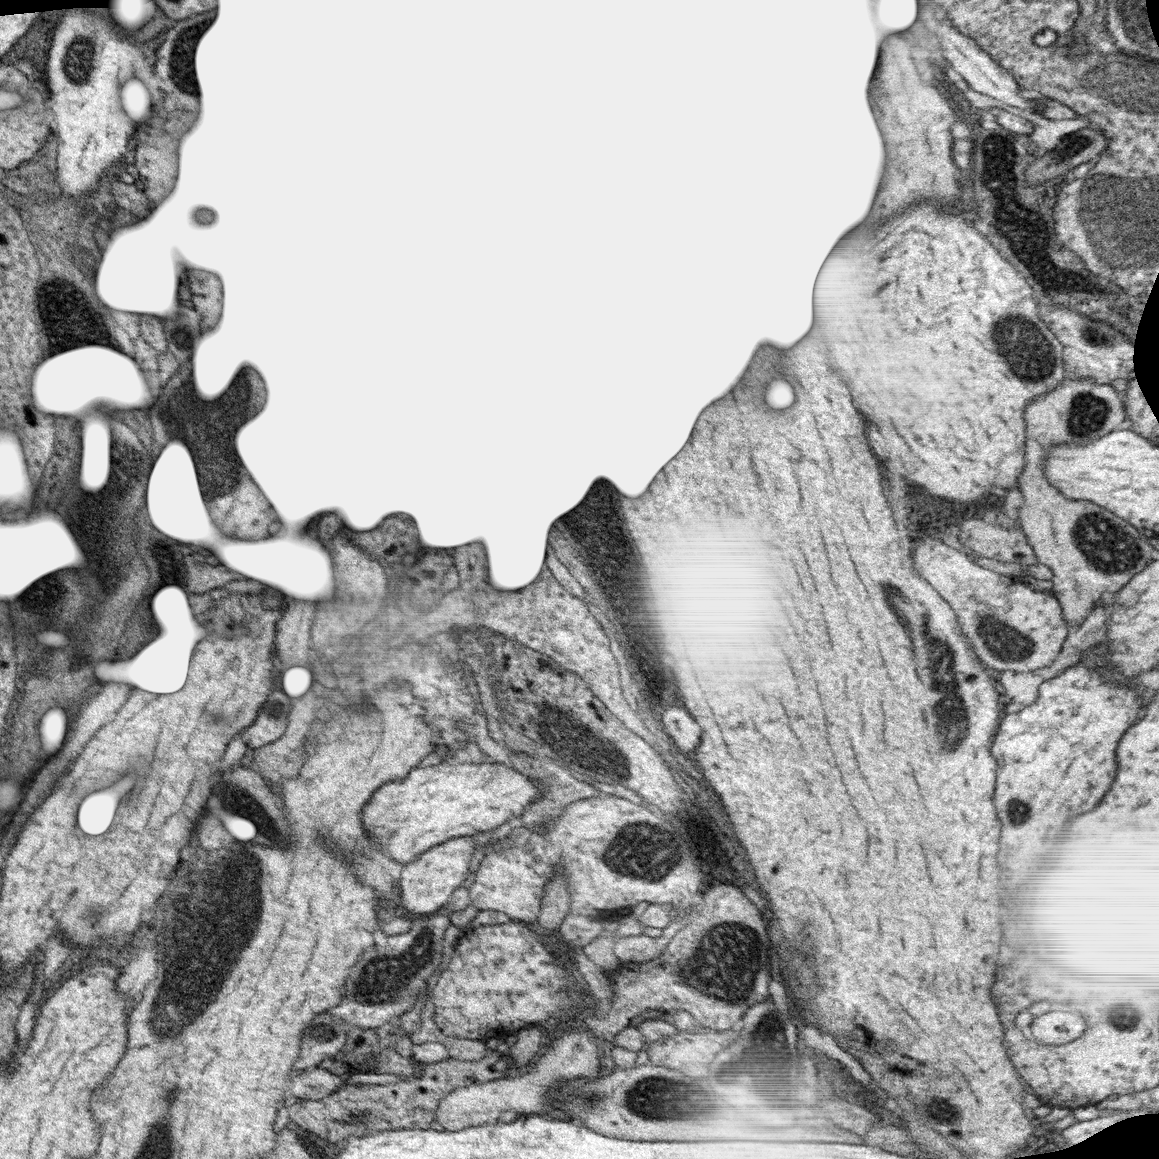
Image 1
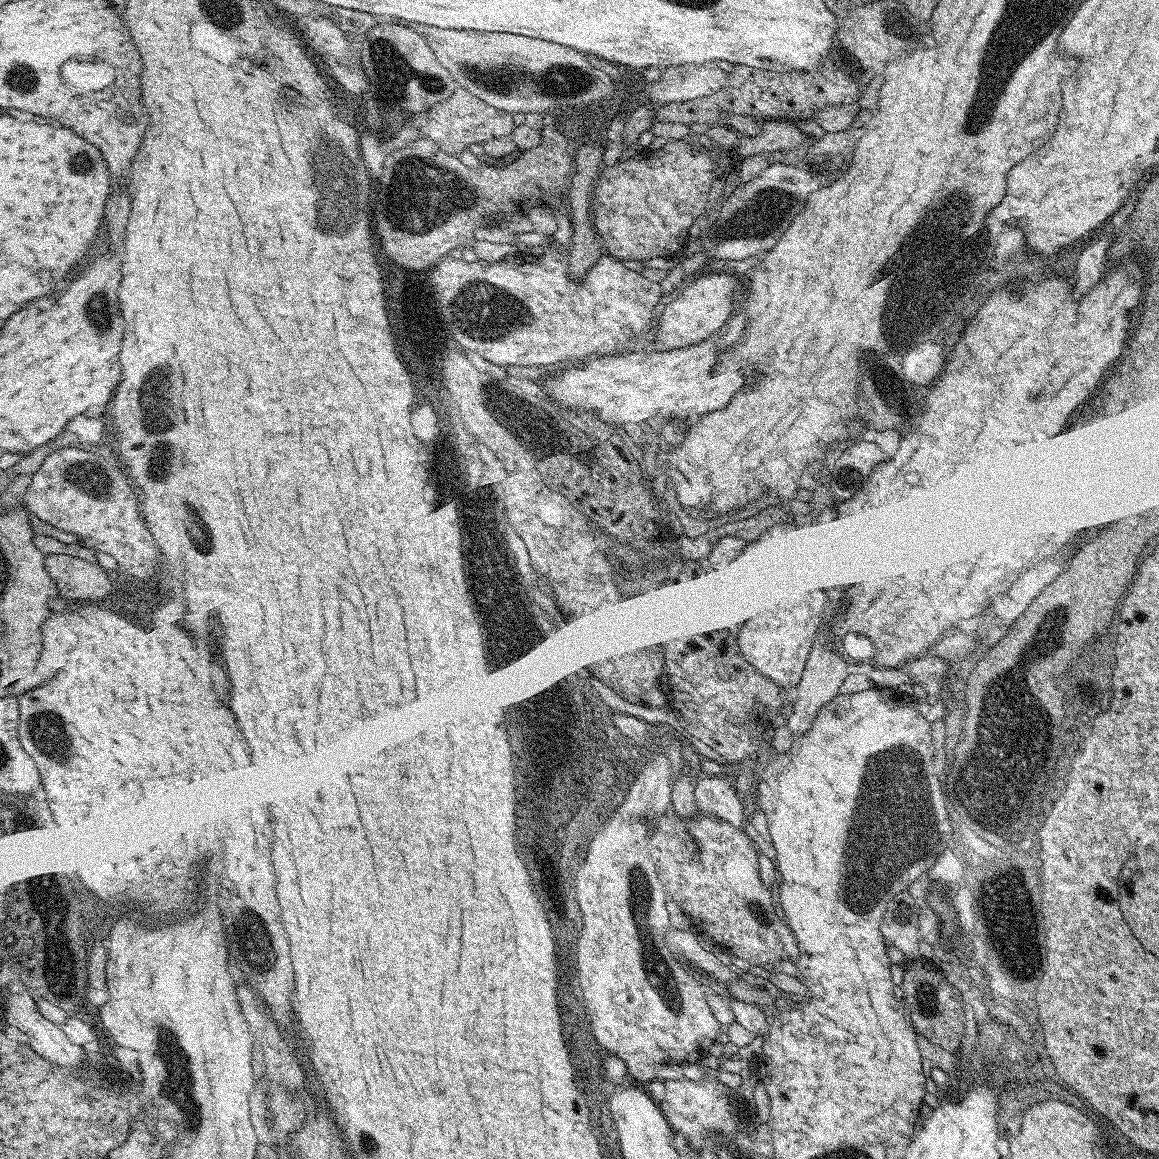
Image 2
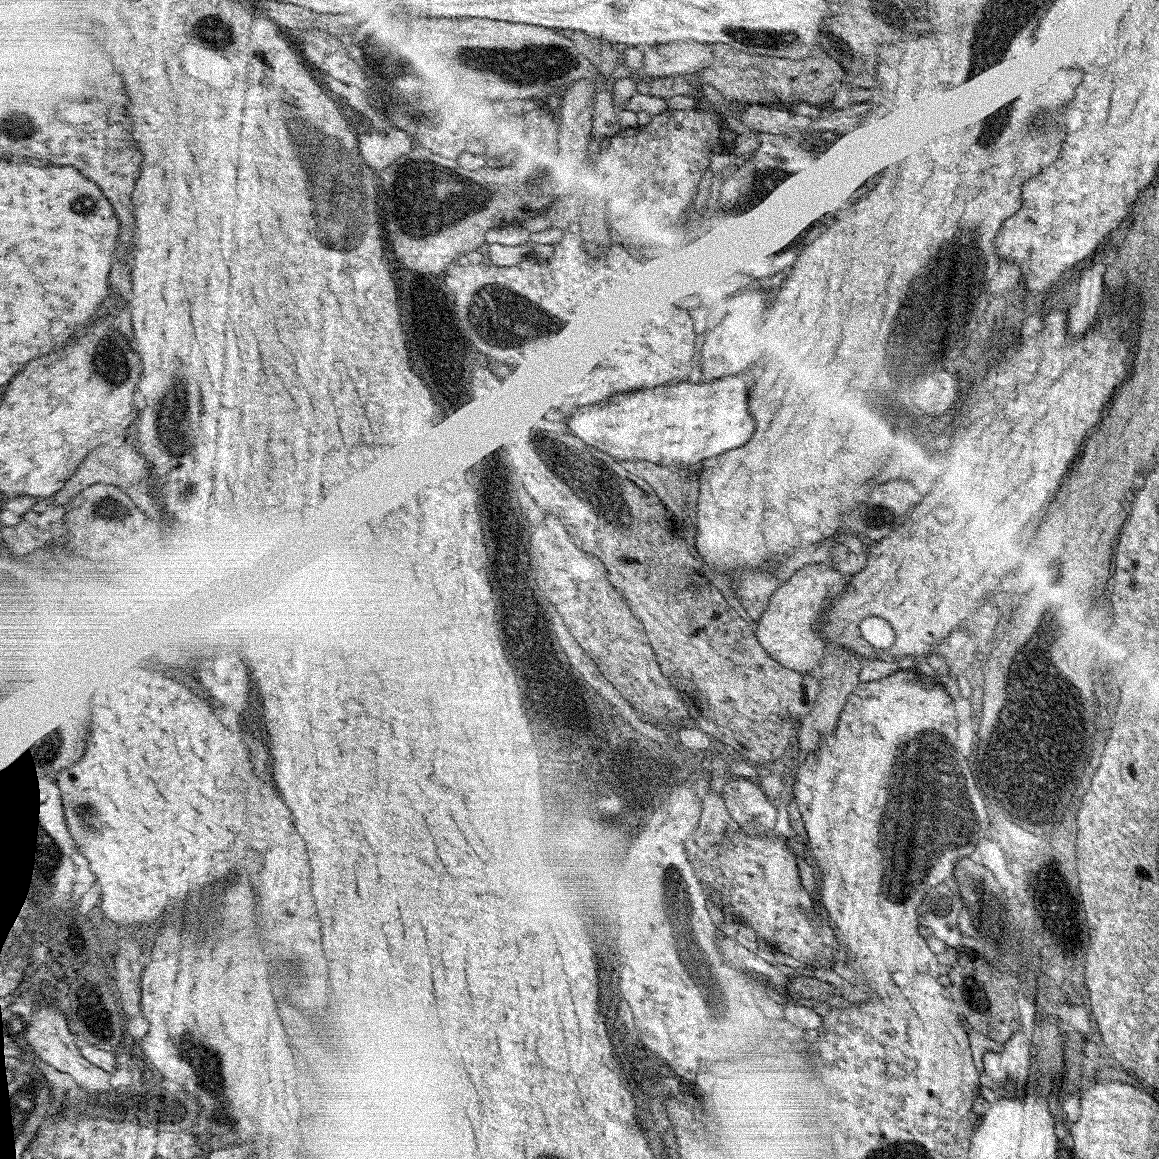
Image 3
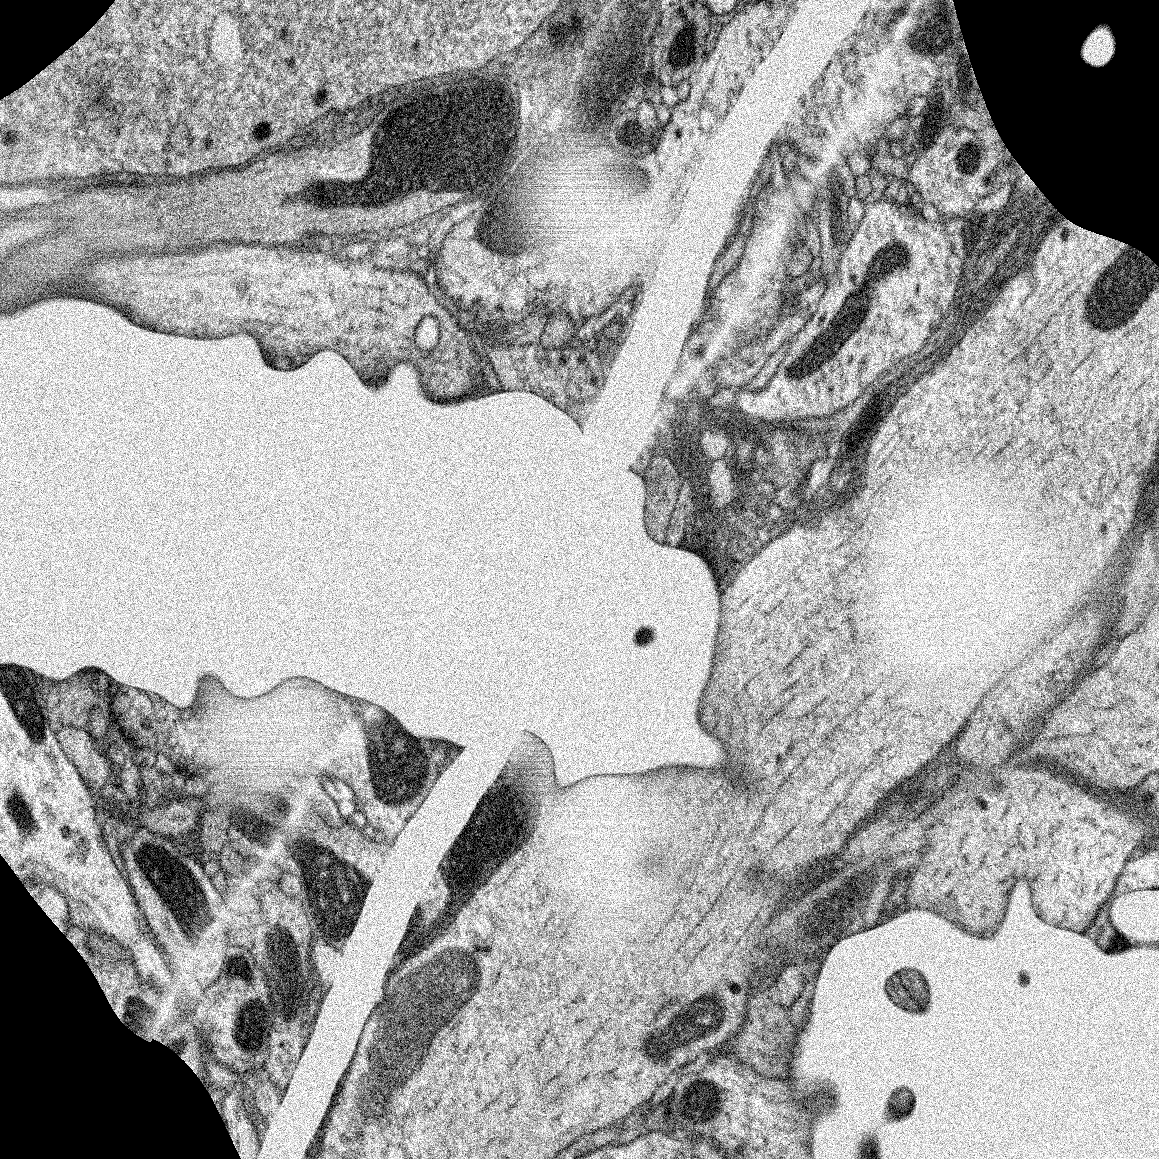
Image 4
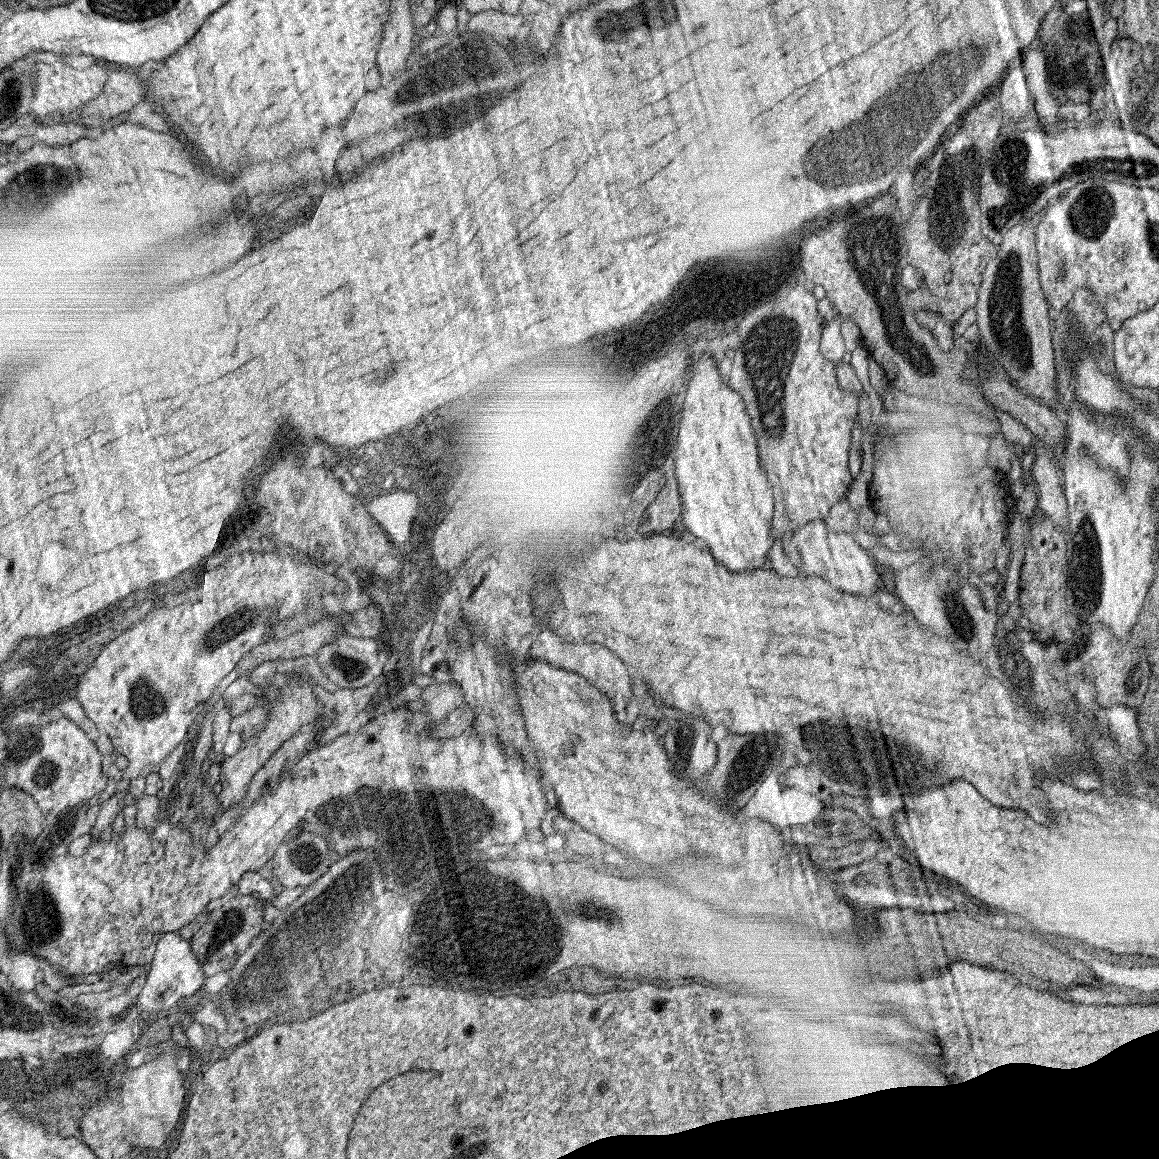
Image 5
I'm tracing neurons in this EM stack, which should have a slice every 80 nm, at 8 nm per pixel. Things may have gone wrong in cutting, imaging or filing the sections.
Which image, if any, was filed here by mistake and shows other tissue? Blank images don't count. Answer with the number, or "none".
none

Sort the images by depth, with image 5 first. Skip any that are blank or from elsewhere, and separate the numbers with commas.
5, 4, 3, 2, 1

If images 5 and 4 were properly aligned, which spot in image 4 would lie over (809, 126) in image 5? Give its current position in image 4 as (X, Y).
(480, 1000)

